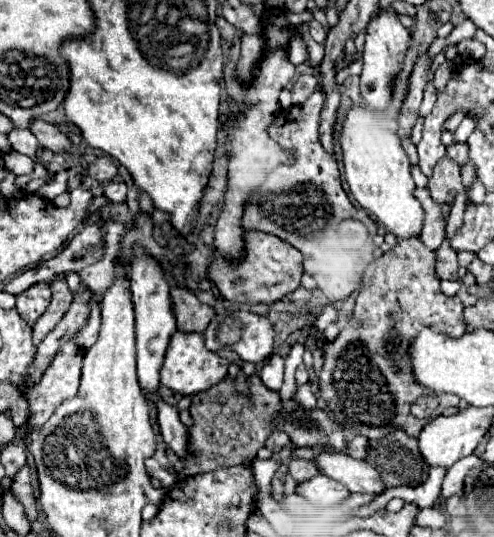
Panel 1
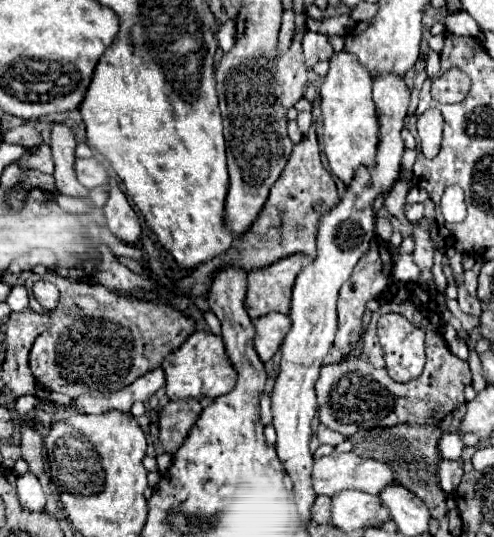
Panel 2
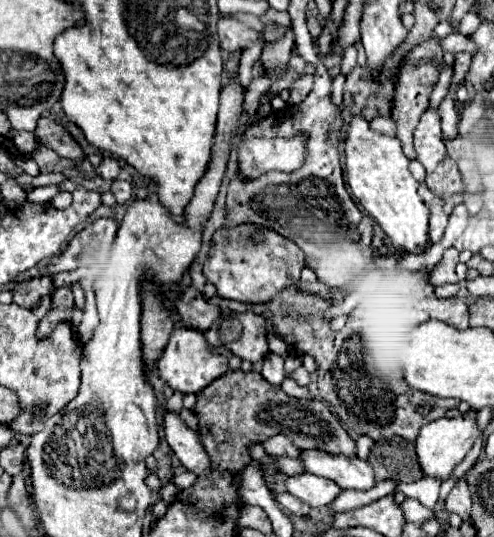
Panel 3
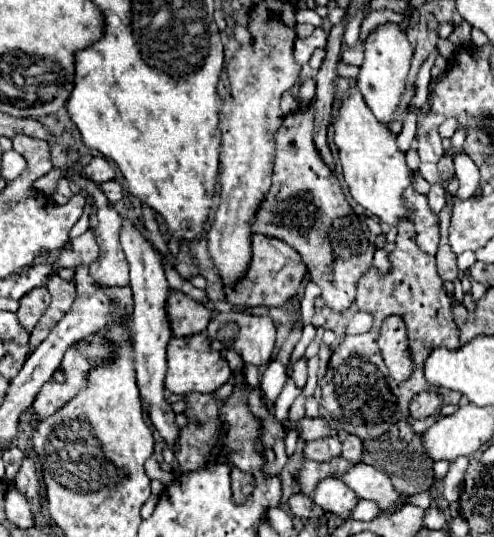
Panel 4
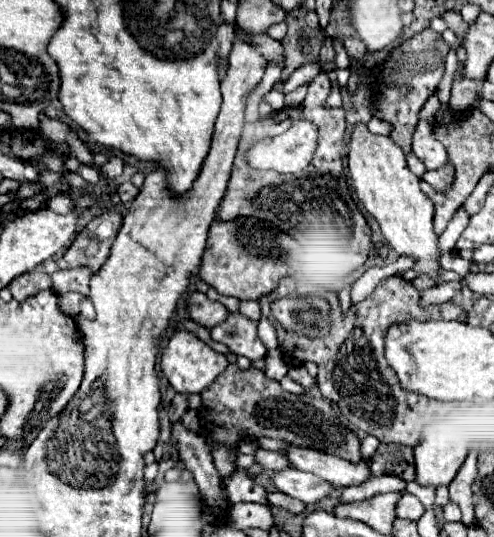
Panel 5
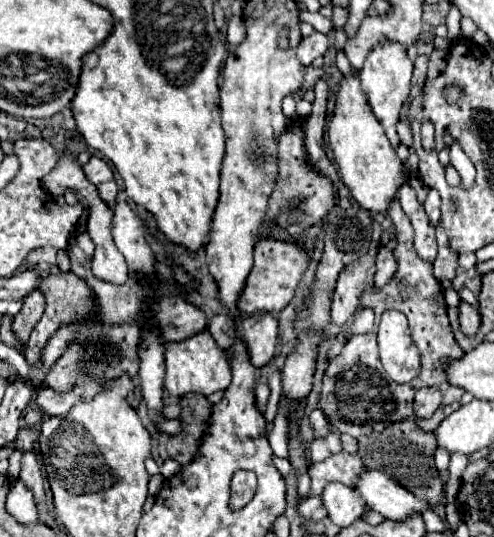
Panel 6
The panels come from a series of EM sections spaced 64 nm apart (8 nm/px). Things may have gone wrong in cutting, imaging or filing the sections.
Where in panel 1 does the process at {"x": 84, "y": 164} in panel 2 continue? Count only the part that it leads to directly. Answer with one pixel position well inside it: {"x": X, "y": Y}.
{"x": 104, "y": 171}

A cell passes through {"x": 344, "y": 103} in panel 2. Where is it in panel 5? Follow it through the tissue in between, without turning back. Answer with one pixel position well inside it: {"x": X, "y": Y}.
{"x": 378, "y": 167}

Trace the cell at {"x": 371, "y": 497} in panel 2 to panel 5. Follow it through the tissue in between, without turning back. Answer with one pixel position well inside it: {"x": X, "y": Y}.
{"x": 304, "y": 487}

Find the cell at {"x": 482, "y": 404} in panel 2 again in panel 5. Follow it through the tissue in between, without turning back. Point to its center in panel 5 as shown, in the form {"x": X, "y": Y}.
{"x": 444, "y": 445}

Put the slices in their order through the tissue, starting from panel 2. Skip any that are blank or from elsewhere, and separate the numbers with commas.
2, 6, 4, 1, 3, 5

